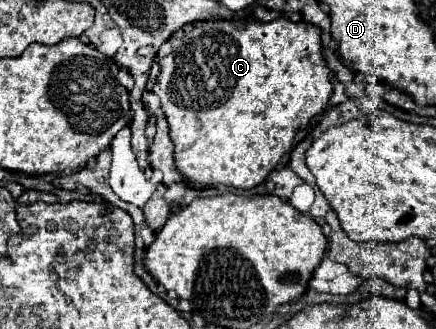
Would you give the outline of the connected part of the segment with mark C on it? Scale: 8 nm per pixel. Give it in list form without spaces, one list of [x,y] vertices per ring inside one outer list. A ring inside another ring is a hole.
[[[279,17],[275,21],[263,23],[263,21],[247,21],[247,19],[229,19],[229,21],[199,21],[199,23],[191,23],[183,29],[179,29],[171,39],[169,39],[173,51],[165,57],[159,59],[159,67],[161,73],[157,77],[157,83],[153,87],[153,93],[161,99],[161,109],[169,121],[169,135],[171,141],[175,143],[175,165],[179,169],[181,175],[187,177],[187,181],[203,185],[203,187],[213,187],[213,185],[229,185],[235,189],[251,189],[259,183],[265,181],[265,177],[277,167],[279,159],[283,157],[283,153],[287,153],[293,145],[293,137],[297,135],[297,131],[301,127],[307,127],[309,121],[323,113],[329,107],[329,97],[333,91],[333,85],[329,81],[329,69],[327,63],[323,59],[321,29],[317,25],[311,23],[293,23],[285,17]]]

